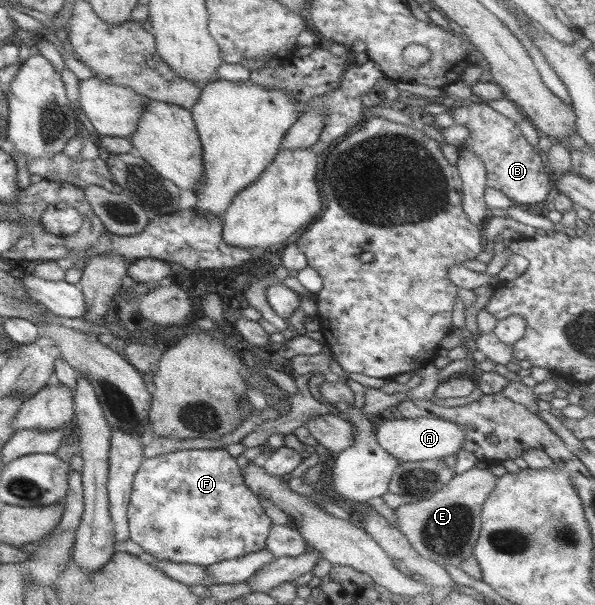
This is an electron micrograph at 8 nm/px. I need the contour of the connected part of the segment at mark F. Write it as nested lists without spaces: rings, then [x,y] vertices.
[[[225,448],[183,449],[140,462],[132,482],[127,518],[130,539],[157,560],[195,564],[207,567],[223,560],[231,560],[265,548],[271,529],[271,518],[260,504],[260,497],[244,482],[236,458]]]

